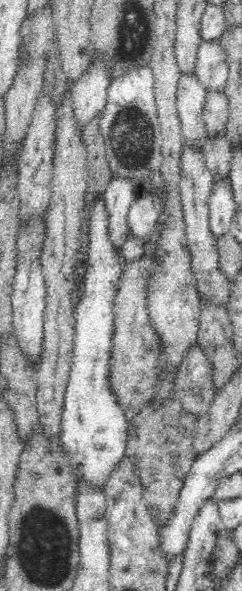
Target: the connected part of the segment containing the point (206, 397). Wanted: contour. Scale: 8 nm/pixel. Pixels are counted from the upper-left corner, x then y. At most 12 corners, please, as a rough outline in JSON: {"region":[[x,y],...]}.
{"region":[[195,343],[174,378],[173,398],[203,417],[213,402],[213,365]]}

